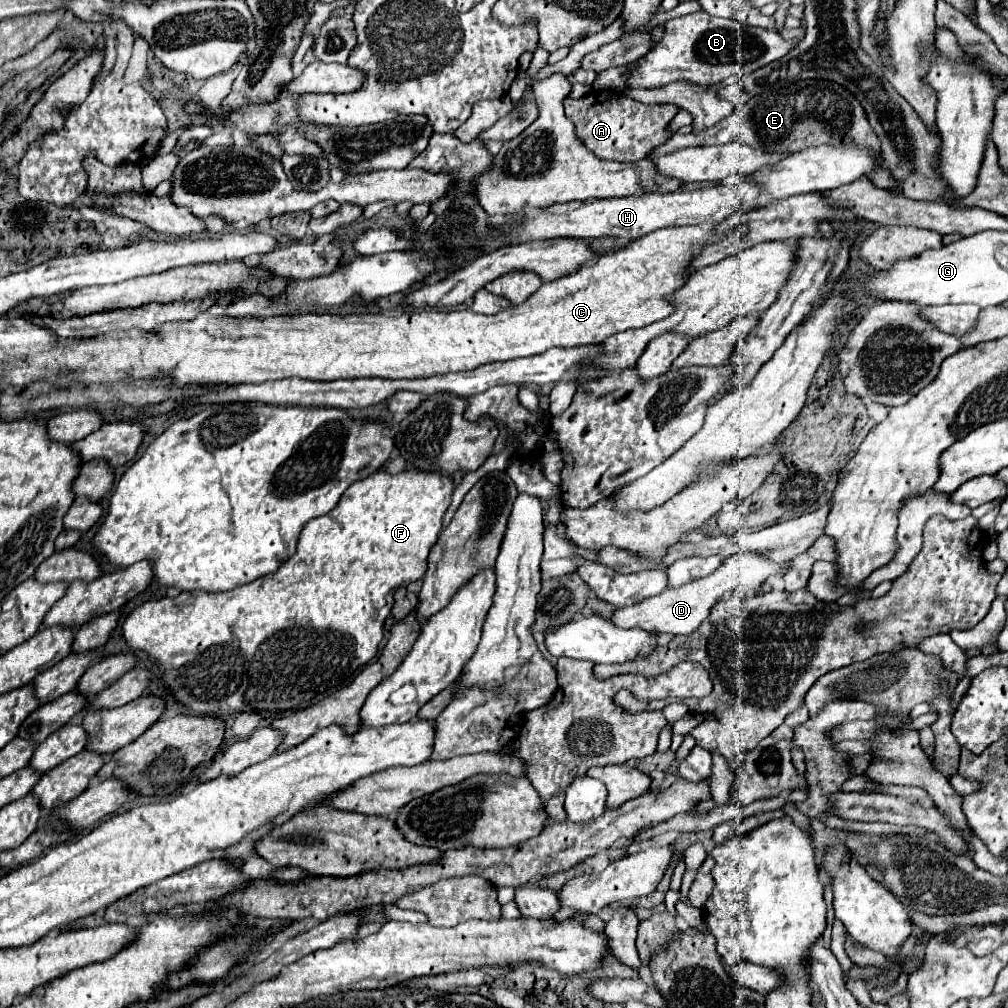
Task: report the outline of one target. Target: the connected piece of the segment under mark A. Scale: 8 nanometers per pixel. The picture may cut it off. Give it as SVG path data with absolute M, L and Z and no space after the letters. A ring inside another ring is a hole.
M595 91L581 99L567 97L563 101L567 119L575 125L577 139L597 157L613 161L639 161L647 153L671 137L667 133L667 123L679 111L677 105L645 105L635 99L623 97L625 101L611 99L611 91ZM617 105L617 107L615 107Z

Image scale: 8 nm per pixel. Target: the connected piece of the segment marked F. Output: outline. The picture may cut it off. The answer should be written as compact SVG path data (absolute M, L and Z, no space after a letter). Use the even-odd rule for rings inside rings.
M379 471L375 475L369 475L361 481L355 481L349 485L349 489L339 499L337 507L331 509L323 517L315 517L305 523L303 537L297 541L297 551L293 557L289 557L287 563L283 563L275 573L263 575L257 581L251 581L247 585L235 587L233 591L225 593L207 593L207 591L185 591L179 593L175 599L163 597L155 601L147 601L139 607L135 607L123 621L123 637L127 645L133 651L143 651L159 669L165 689L169 689L177 703L185 705L189 713L195 715L217 715L223 707L229 707L231 711L253 711L259 713L265 721L277 719L279 715L289 715L303 707L303 703L313 703L325 695L331 695L335 689L341 689L343 685L351 683L351 677L357 675L357 671L367 665L371 659L375 659L379 651L379 643L383 641L383 621L391 613L393 607L393 589L401 587L403 583L409 585L411 581L417 581L423 577L427 569L427 555L431 547L435 545L439 531L441 531L441 519L445 509L451 503L451 493L455 489L455 483L451 477L443 477L439 473L423 473L423 471L403 471L397 475L389 475L385 471ZM261 649L261 669L255 669L255 659Z

